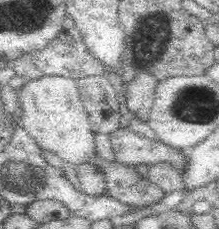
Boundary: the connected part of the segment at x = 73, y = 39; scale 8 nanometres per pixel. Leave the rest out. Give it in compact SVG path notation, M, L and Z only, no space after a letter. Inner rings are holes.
M67 17L59 41L31 55L25 55L44 78L83 79L83 77L102 76L104 65L95 54L91 54L75 23Z

